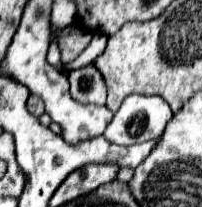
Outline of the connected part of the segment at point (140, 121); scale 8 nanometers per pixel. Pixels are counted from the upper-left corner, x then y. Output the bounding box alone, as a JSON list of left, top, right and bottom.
[103,94,171,146]

